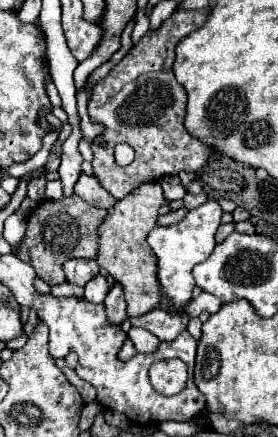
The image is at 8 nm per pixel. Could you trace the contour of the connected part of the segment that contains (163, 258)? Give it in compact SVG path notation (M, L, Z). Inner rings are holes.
M207 200L205 204L201 204L199 208L189 210L189 214L175 226L157 226L149 236L147 242L153 248L153 252L157 254L157 278L161 284L161 290L165 296L169 296L173 300L175 306L187 304L191 300L191 290L195 288L195 280L193 280L193 266L203 262L215 248L215 232L221 224L221 206L217 200Z

